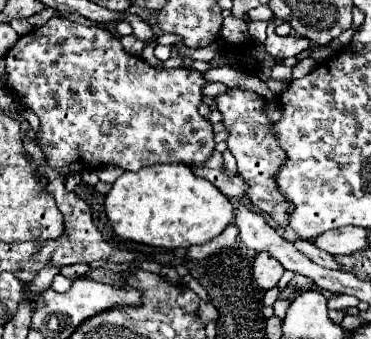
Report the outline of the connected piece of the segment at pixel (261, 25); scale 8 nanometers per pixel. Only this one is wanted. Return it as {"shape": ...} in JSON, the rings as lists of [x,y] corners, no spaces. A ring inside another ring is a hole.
{"shape":[[[251,21],[248,24],[248,31],[251,35],[251,38],[256,43],[263,44],[267,38],[266,29],[268,22],[264,21]]]}

